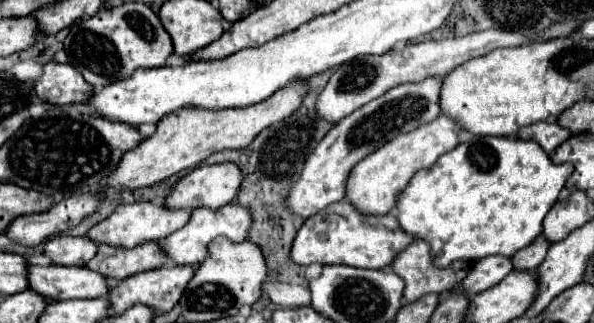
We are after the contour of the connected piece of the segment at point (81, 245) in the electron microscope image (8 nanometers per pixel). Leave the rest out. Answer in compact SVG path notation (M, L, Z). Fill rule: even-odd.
M57 235L45 243L45 255L53 259L57 265L87 265L91 257L97 253L97 243L85 237L69 237Z

